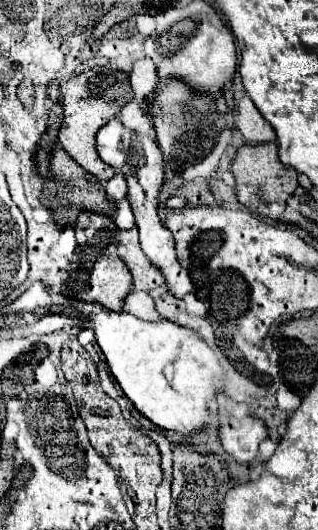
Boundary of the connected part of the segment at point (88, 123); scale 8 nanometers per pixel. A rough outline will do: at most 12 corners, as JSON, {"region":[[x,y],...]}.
{"region":[[119,69],[61,83],[59,143],[99,181],[115,171],[95,133],[131,99]]}

